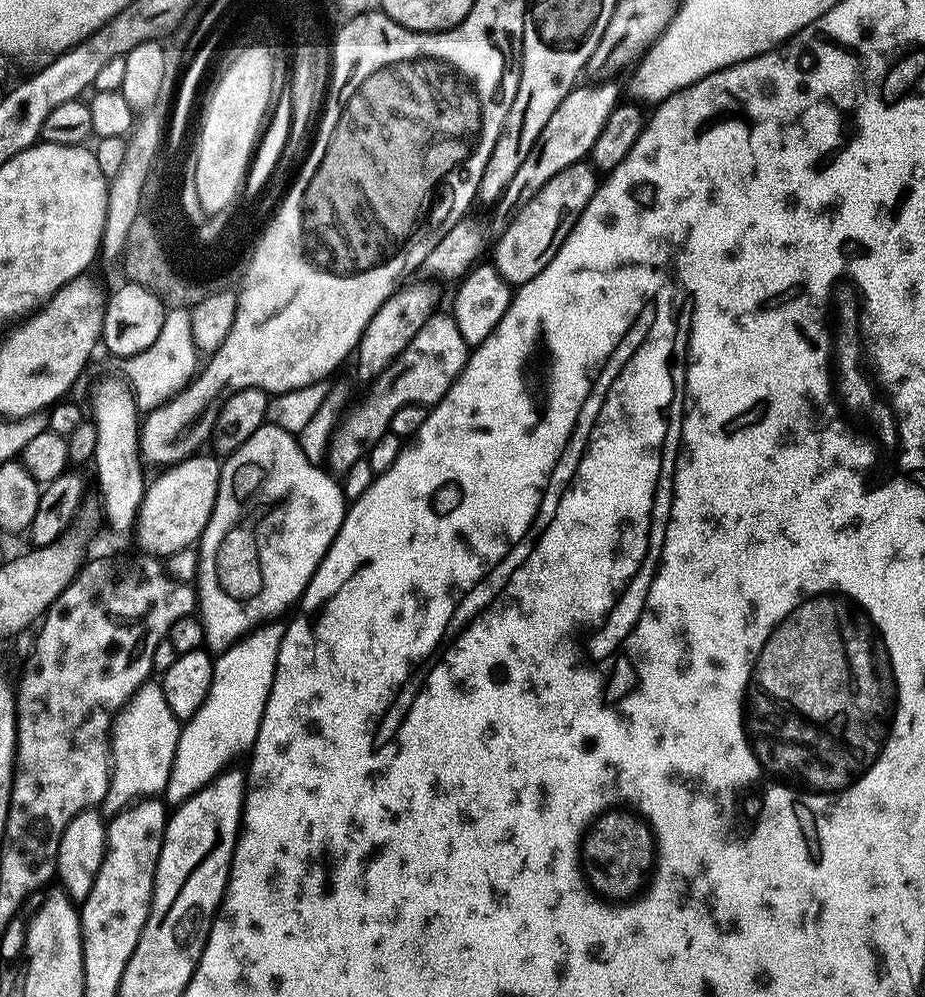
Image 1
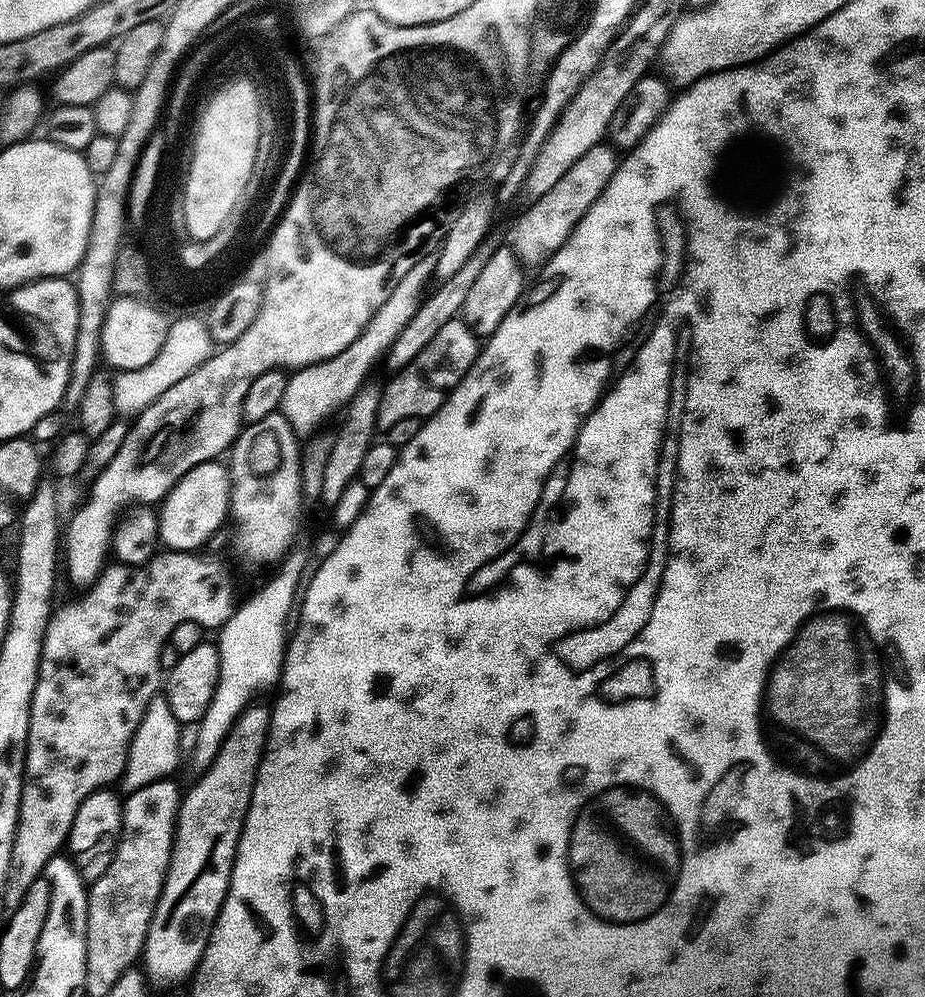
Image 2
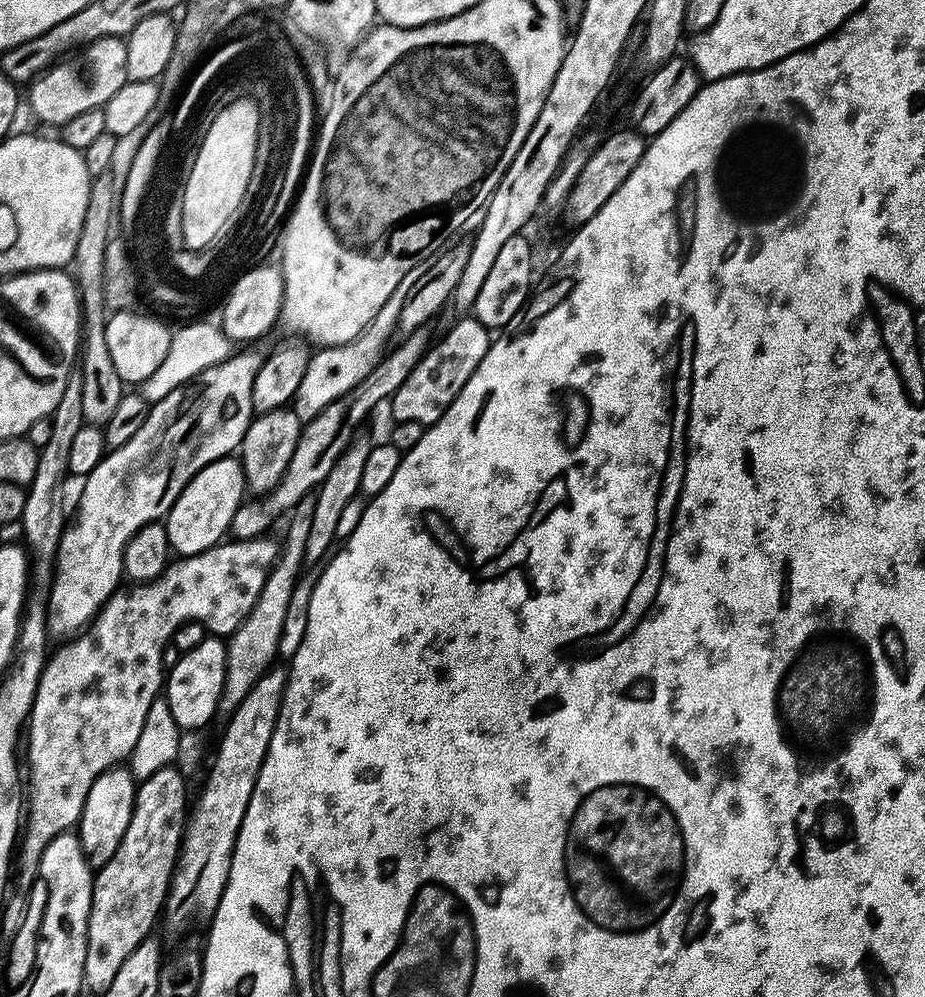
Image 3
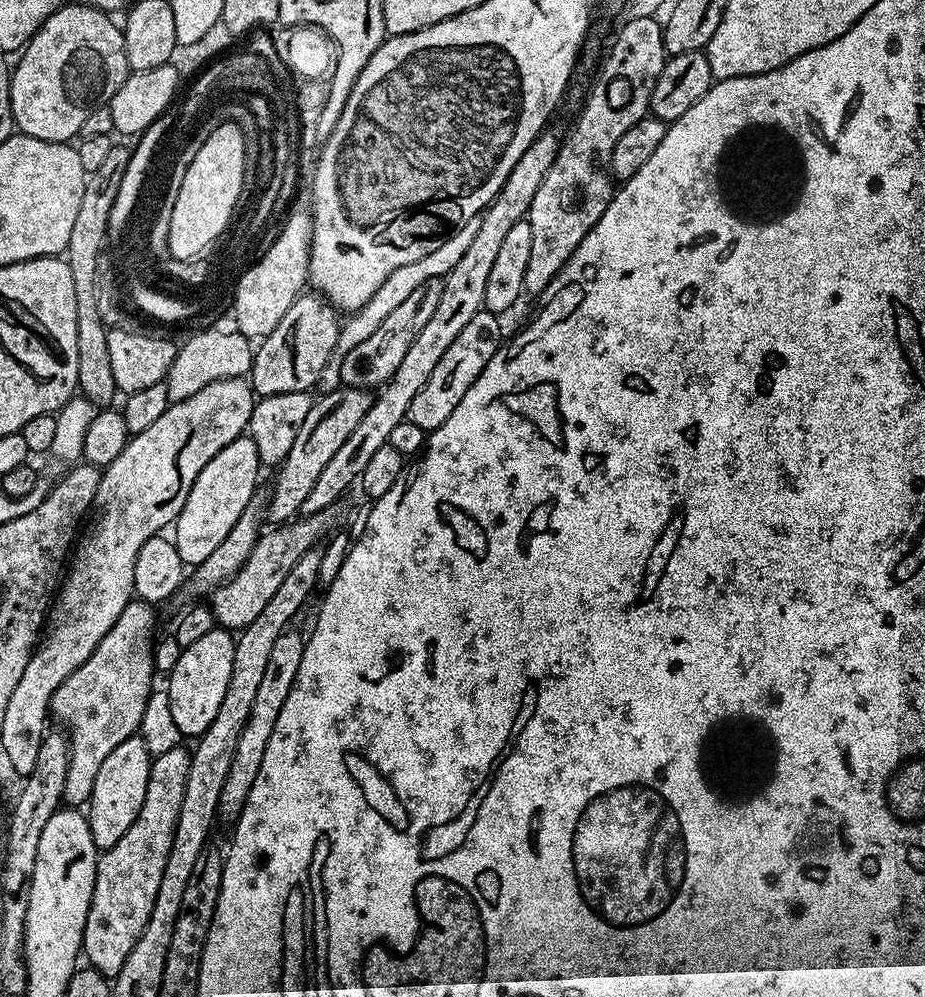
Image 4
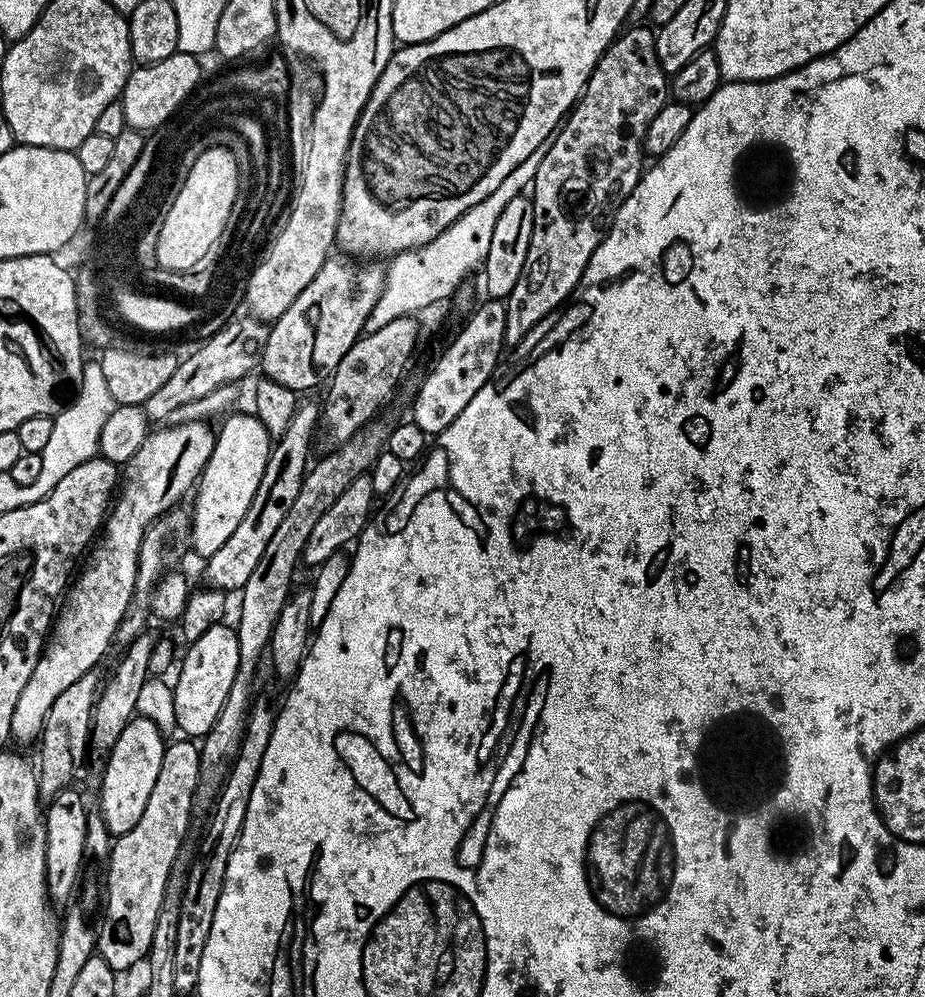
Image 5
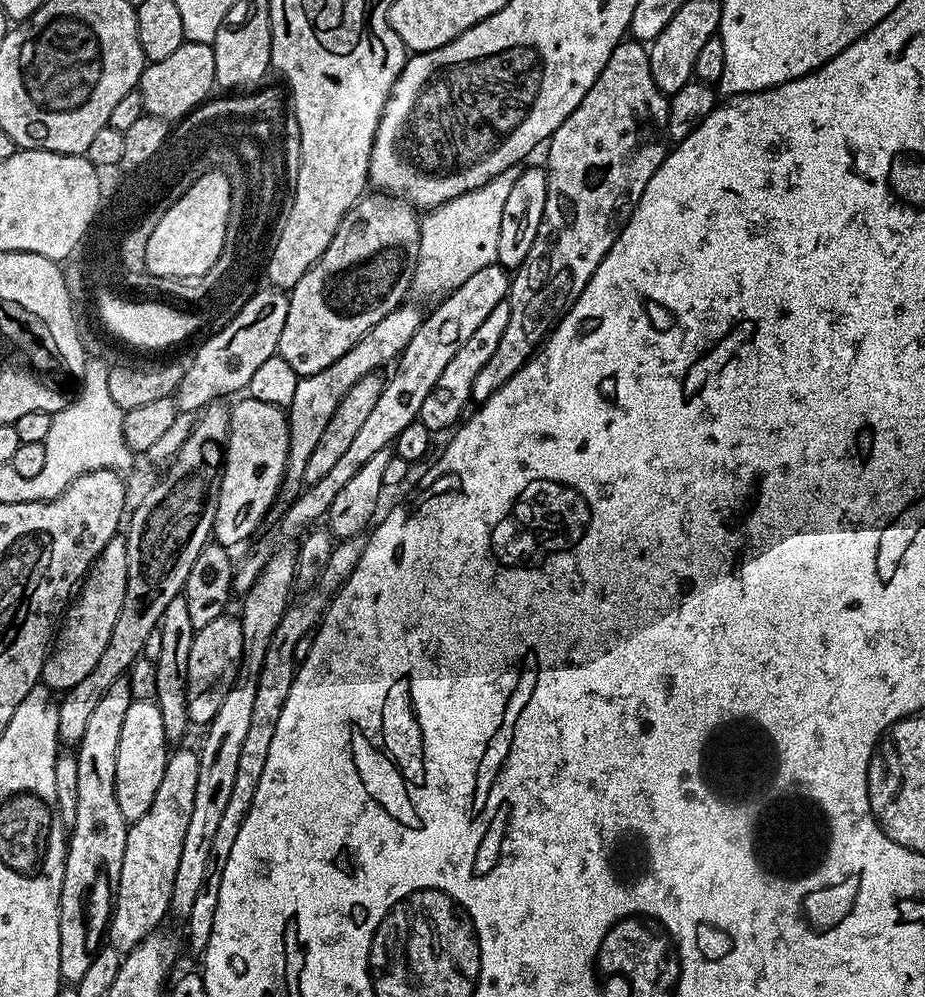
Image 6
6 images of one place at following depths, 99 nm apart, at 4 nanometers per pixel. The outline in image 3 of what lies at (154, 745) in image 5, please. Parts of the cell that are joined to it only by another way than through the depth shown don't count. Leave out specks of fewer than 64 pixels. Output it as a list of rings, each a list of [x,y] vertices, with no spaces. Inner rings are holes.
[[[128,766],[108,768],[94,778],[94,786],[90,786],[90,794],[86,794],[86,806],[82,806],[78,825],[80,845],[93,869],[99,870],[114,858],[114,850],[118,850],[118,842],[122,842],[122,834],[126,834],[126,826],[130,826],[134,814],[137,787],[138,781]]]

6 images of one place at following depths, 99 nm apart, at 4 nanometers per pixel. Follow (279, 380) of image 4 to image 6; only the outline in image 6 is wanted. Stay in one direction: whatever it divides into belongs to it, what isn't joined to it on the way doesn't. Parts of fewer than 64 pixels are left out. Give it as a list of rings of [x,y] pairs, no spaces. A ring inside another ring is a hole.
[[[368,194],[357,200],[356,205],[344,215],[342,222],[338,226],[338,230],[334,234],[334,238],[330,242],[330,246],[326,246],[322,258],[318,258],[318,262],[314,262],[310,266],[310,270],[306,270],[306,274],[302,274],[302,278],[298,278],[298,282],[290,290],[286,324],[282,326],[282,336],[280,338],[278,354],[287,362],[290,366],[290,370],[296,372],[297,377],[318,374],[318,370],[326,370],[326,366],[330,366],[335,360],[342,358],[342,354],[346,354],[351,350],[374,325],[378,322],[382,322],[382,318],[386,318],[386,314],[390,314],[395,308],[405,303],[407,296],[404,295],[409,295],[412,287],[412,273],[416,271],[416,259],[418,258],[418,250],[420,249],[421,217],[418,215],[417,209],[413,208],[406,200],[401,200],[387,194],[372,195],[376,196]]]

